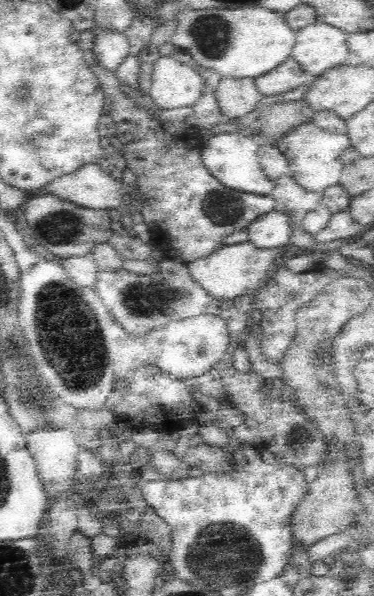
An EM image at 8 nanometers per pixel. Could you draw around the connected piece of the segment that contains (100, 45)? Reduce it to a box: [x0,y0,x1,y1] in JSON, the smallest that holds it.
[92,26,129,72]

